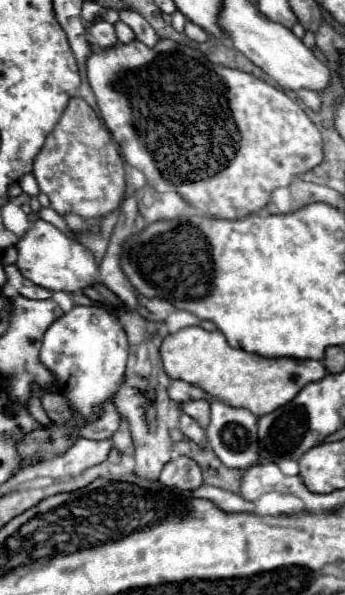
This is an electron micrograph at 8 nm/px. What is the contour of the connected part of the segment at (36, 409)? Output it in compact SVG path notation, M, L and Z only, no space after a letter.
M34 395L34 397L30 399L28 409L30 409L30 413L32 413L42 425L52 425L52 419L50 419L48 413L42 409L42 405L40 405L40 397L38 397L38 395Z

